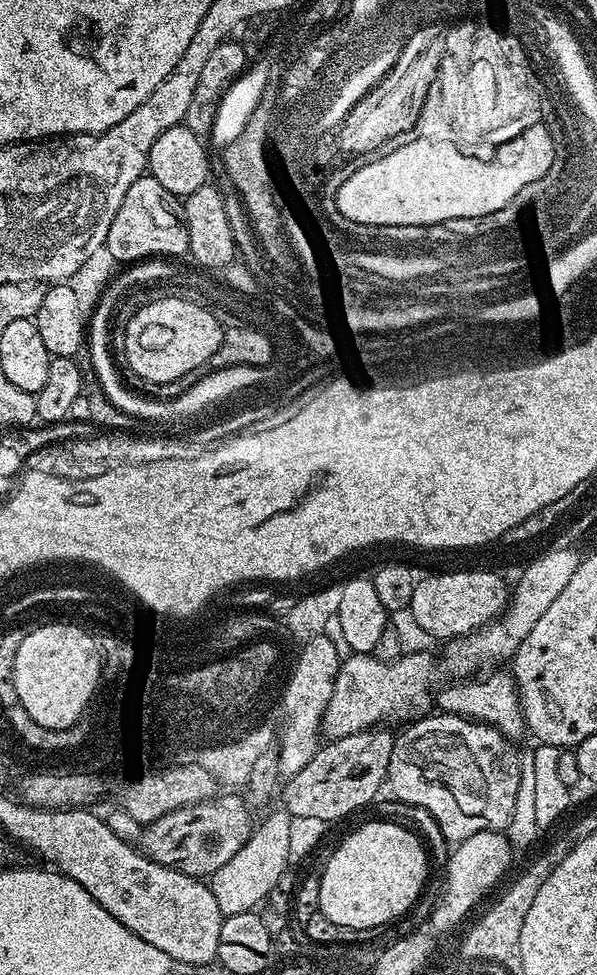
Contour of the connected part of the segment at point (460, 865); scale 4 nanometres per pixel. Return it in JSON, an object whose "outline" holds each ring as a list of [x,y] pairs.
{"outline":[[[480,831],[459,841],[455,848],[446,866],[444,888],[432,912],[432,926],[438,932],[452,931],[467,916],[484,893],[497,884],[514,854],[507,835],[501,831]]]}

